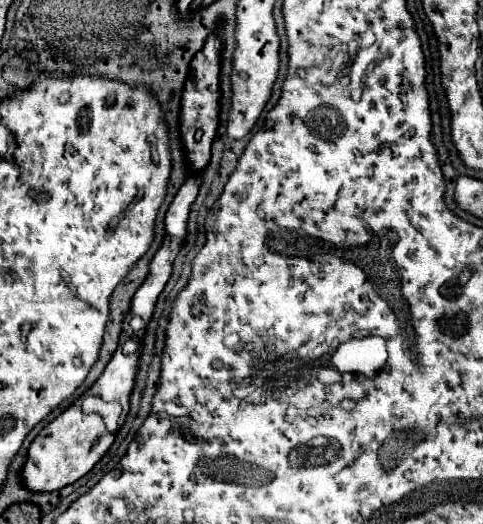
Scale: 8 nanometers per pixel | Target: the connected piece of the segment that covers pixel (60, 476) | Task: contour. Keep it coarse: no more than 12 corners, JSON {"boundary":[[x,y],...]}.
{"boundary":[[75,400],[31,442],[29,492],[85,476],[115,436]]}

